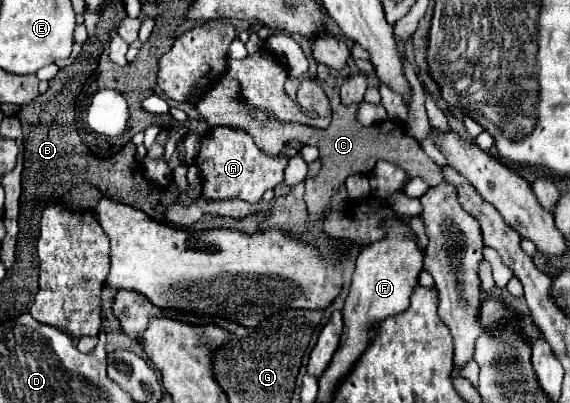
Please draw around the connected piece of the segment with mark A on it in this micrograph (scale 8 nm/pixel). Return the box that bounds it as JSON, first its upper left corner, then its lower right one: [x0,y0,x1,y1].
[195,127,287,203]

